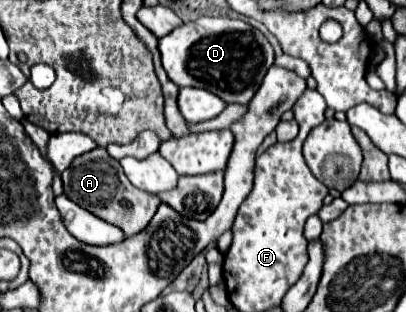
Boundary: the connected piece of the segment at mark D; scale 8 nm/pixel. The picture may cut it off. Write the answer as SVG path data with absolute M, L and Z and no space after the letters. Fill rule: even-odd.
M199 17L197 21L183 23L181 27L173 29L173 33L159 39L159 51L169 79L179 87L201 87L219 95L225 103L241 103L241 105L247 105L255 97L259 85L263 83L265 73L275 63L273 47L267 41L267 37L249 23L229 17Z

